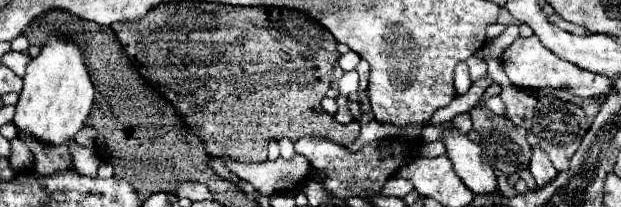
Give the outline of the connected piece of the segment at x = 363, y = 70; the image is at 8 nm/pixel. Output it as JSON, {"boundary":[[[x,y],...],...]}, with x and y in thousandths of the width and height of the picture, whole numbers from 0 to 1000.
{"boundary":[[[580,285],[576,324],[573,324],[576,362],[580,362],[580,420],[576,420],[576,449],[586,449],[593,430],[593,382],[596,382],[596,324],[586,285]]]}

